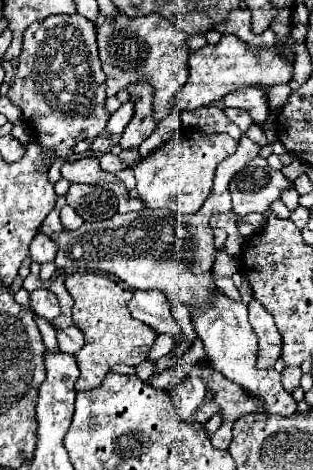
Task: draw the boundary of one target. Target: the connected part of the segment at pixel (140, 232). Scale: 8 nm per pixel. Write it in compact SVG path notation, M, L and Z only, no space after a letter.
M241 136L237 152L217 166L213 190L195 216L145 208L143 212L115 214L113 218L101 222L85 222L77 230L67 230L61 224L59 210L53 208L41 224L41 232L57 244L57 256L53 260L57 272L113 274L131 290L161 290L183 306L203 300L203 296L207 296L207 288L215 288L211 266L217 250L213 246L209 218L217 212L231 210L229 182L257 154L259 146L253 144L247 136Z

